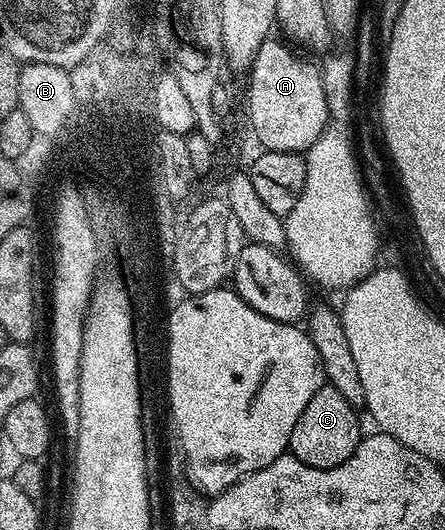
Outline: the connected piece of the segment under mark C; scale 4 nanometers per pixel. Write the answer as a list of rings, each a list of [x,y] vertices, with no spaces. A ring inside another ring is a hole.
[[[326,382],[322,388],[315,390],[315,394],[311,394],[311,402],[307,402],[303,414],[299,414],[299,422],[295,422],[295,430],[291,430],[288,455],[299,458],[299,462],[312,468],[334,468],[347,462],[347,458],[355,454],[363,435],[357,412],[355,405],[347,402],[339,390]]]

